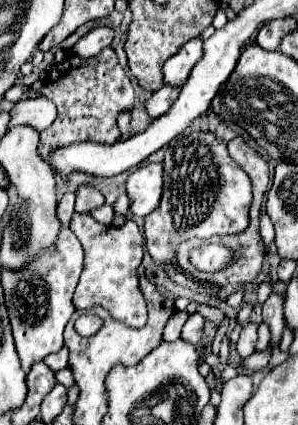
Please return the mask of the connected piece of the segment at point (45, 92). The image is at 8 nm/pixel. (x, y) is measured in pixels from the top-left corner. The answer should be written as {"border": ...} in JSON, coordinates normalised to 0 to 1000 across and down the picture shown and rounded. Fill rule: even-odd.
{"border":[[[356,111],[322,134],[268,139],[235,125],[208,148],[188,148],[161,176],[148,205],[94,228],[154,228],[188,242],[195,275],[188,285],[134,313],[128,360],[154,374],[181,351],[242,341],[255,332],[315,332],[376,341],[403,327],[403,304],[389,294],[389,275],[409,256],[436,256],[450,247],[450,205],[416,162],[396,153],[389,125],[376,111]]]}

